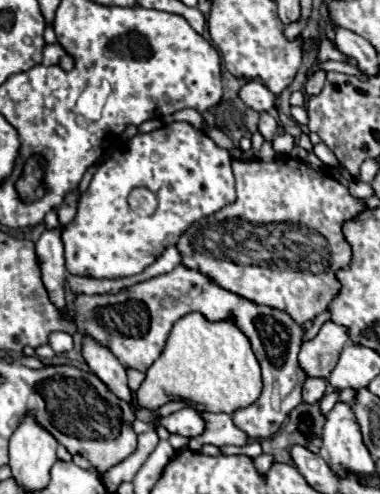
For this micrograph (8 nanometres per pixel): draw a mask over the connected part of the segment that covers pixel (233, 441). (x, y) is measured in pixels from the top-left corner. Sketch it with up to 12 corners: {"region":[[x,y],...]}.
{"region":[[197,411],[206,427],[188,447],[246,445],[248,435],[234,427],[230,415]]}

